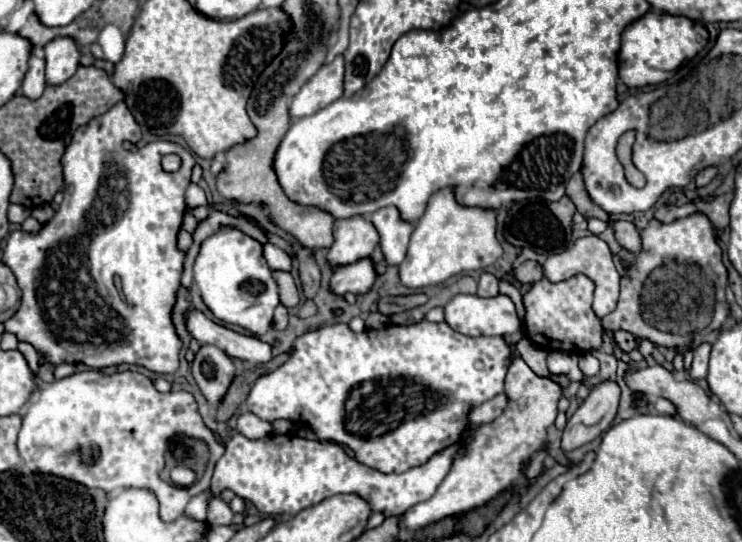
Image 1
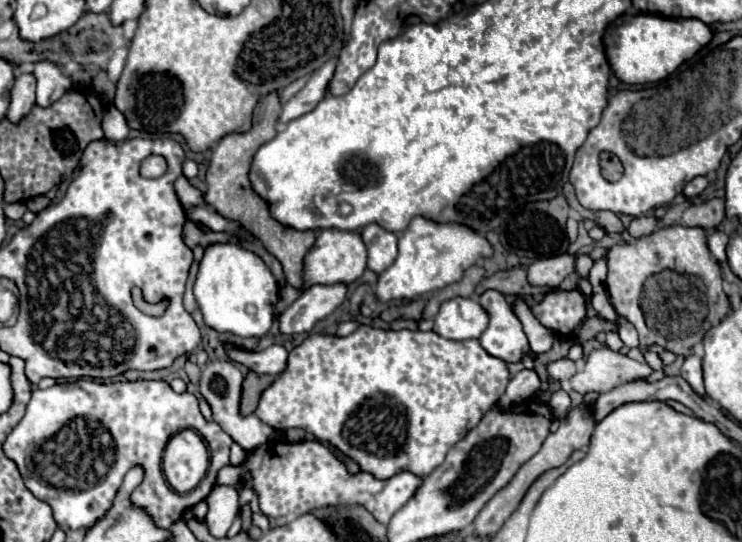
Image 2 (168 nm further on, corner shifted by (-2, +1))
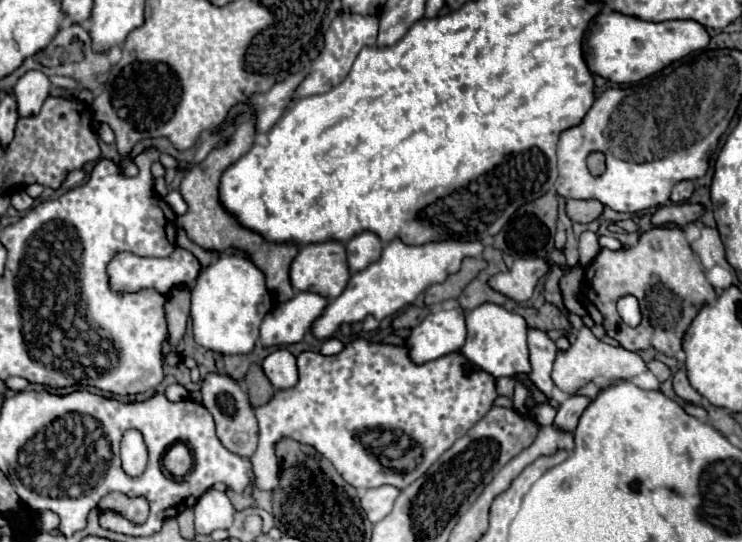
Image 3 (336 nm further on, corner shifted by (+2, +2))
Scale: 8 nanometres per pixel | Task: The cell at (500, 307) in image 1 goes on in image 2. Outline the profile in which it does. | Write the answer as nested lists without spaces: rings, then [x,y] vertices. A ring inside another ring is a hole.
[[[454,297],[442,303],[434,319],[434,331],[454,341],[478,339],[486,329],[486,321],[490,321],[490,317],[486,317],[486,309],[482,309],[476,299]]]

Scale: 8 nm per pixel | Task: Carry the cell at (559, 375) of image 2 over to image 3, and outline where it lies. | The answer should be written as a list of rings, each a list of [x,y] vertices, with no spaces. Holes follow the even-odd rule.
[[[482,304],[470,312],[466,312],[466,344],[458,350],[466,364],[476,370],[484,370],[494,378],[528,374],[527,332],[528,325],[520,314],[508,312],[498,304]]]

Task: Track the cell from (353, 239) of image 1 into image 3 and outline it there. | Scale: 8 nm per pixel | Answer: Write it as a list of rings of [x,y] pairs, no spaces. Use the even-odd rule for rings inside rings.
[[[324,242],[324,244],[306,244],[298,248],[298,254],[290,266],[290,282],[292,288],[298,292],[314,292],[328,300],[334,300],[334,296],[342,294],[342,288],[346,288],[350,280],[350,268],[346,262],[346,248],[340,242]]]

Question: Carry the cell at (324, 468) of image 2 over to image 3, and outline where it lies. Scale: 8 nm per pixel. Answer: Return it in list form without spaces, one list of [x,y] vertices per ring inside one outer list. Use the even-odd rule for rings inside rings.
[[[380,486],[380,488],[366,490],[366,494],[362,496],[362,508],[366,512],[366,518],[372,524],[382,520],[392,510],[398,494],[400,494],[400,490],[394,486]]]

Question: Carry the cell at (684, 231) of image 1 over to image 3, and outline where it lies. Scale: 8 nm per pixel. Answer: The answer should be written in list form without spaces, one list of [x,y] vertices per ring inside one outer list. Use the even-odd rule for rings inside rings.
[[[652,228],[644,232],[636,246],[612,252],[608,248],[602,248],[598,256],[586,266],[584,270],[584,296],[600,310],[604,316],[604,330],[610,338],[618,340],[626,350],[638,352],[648,350],[650,346],[666,356],[674,356],[682,348],[682,336],[694,316],[698,314],[700,304],[710,304],[716,298],[714,288],[708,284],[700,264],[698,256],[692,252],[690,244],[684,238],[684,232],[680,228]],[[650,262],[654,262],[654,276],[650,278]],[[656,276],[658,282],[664,288],[656,288]],[[652,280],[652,284],[650,284]],[[660,290],[670,290],[674,302],[664,304],[660,302]],[[624,294],[634,294],[640,300],[642,308],[642,324],[632,328],[622,322],[622,318],[616,312],[616,300]],[[650,314],[650,316],[648,316]]]

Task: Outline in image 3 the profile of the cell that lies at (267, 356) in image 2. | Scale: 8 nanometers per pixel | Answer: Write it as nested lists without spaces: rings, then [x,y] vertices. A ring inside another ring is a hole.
[[[280,348],[276,352],[272,352],[264,362],[262,368],[266,372],[266,376],[270,378],[272,386],[276,390],[286,390],[292,388],[298,382],[298,368],[296,368],[296,358],[286,350]]]

